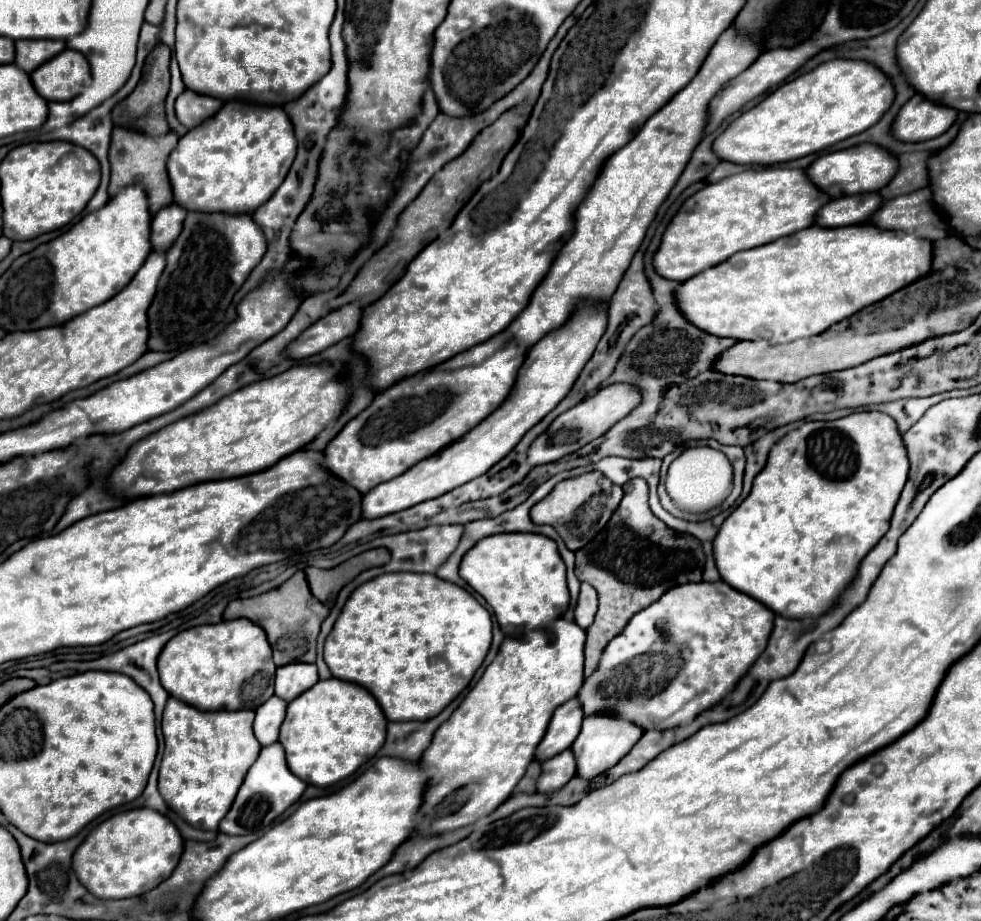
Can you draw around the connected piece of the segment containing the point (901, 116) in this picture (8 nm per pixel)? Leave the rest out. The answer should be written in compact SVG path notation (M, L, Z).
M914 95L896 115L892 123L892 137L904 143L928 141L942 135L956 119L950 107L934 105L922 95Z

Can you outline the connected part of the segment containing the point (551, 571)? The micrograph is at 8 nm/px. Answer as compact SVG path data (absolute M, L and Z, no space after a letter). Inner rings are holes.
M488 535L466 553L460 563L460 577L496 611L494 615L506 635L518 636L548 627L568 609L566 565L558 555L556 543L546 535Z

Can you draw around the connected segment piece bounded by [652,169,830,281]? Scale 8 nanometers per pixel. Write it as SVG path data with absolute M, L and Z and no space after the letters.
M802 169L742 171L706 185L688 197L670 221L654 253L654 271L670 281L686 281L738 251L754 249L810 227L816 211L828 201L830 197L816 189Z

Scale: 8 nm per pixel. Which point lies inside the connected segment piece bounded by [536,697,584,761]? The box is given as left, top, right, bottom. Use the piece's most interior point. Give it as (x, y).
(567, 719)

